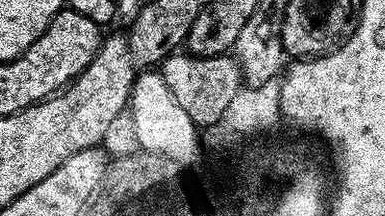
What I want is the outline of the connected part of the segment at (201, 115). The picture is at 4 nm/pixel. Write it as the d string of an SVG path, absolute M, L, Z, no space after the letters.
M176 52L161 64L161 73L165 84L169 84L169 92L177 96L177 104L189 112L189 116L200 128L214 127L241 89L239 64L231 56L196 58L187 52Z

